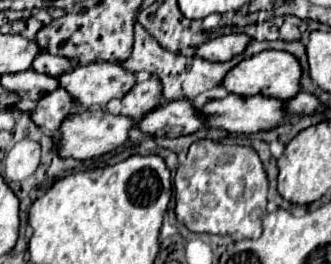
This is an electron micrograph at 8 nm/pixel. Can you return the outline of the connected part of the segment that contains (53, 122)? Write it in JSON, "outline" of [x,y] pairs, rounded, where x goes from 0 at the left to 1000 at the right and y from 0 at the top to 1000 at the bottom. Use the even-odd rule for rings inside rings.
{"outline":[[[175,337],[175,352],[157,352],[151,367],[127,367],[115,383],[97,451],[133,504],[169,504],[181,489],[181,466],[211,443],[224,420],[224,375],[199,337]]]}

